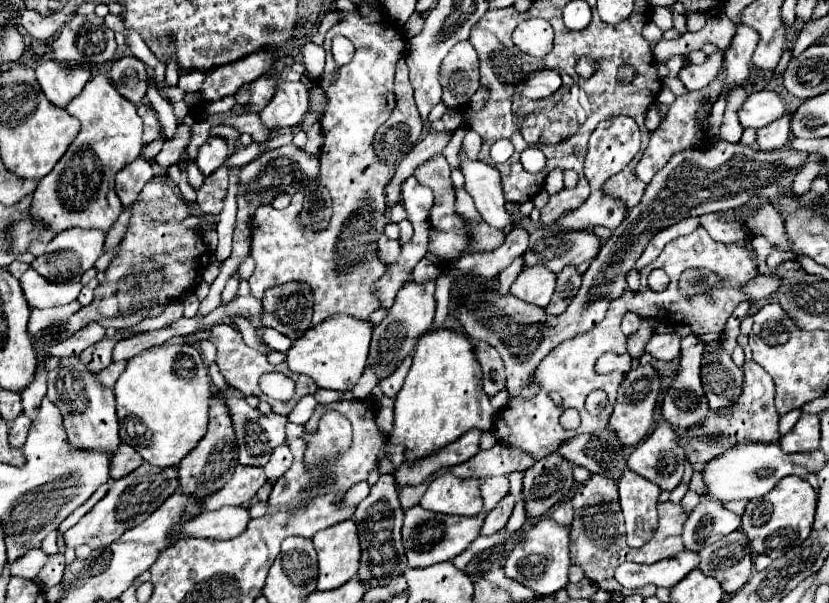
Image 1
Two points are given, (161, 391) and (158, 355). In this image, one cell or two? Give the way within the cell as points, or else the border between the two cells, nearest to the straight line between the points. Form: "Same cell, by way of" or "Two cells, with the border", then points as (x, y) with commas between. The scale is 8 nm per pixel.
Same cell, by way of (155, 375)

